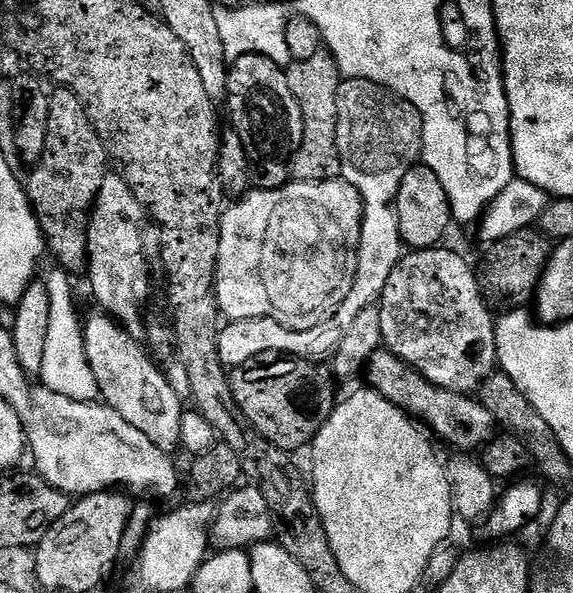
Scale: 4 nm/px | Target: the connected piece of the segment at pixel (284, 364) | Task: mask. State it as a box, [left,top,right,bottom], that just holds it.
[229,356,339,452]

